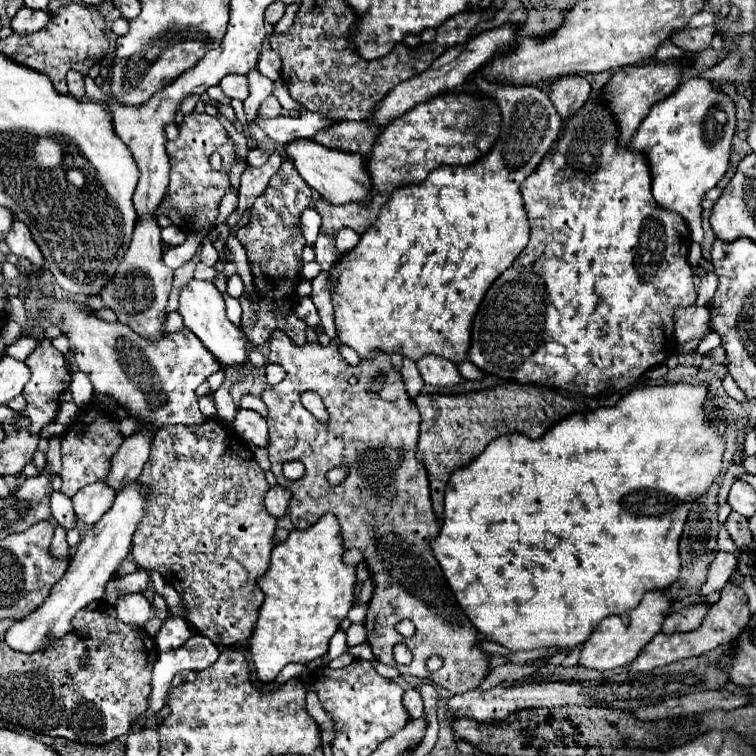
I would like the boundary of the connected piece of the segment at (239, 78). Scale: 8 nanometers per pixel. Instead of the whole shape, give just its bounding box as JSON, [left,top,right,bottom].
[220,75,250,101]

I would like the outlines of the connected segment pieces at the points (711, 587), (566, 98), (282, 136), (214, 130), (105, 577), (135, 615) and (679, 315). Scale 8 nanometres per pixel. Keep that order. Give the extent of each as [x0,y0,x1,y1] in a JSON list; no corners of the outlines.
[[702,551,738,595],[550,75,590,119],[256,113,334,143],[156,113,236,233],[4,481,146,653],[114,593,154,627],[674,305,710,343]]

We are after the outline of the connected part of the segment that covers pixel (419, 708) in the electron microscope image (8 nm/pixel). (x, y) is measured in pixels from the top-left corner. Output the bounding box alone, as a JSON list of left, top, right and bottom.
[404,687,424,719]

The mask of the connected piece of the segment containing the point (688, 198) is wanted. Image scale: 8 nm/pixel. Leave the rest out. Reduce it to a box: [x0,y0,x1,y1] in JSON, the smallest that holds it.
[628,77,736,243]

